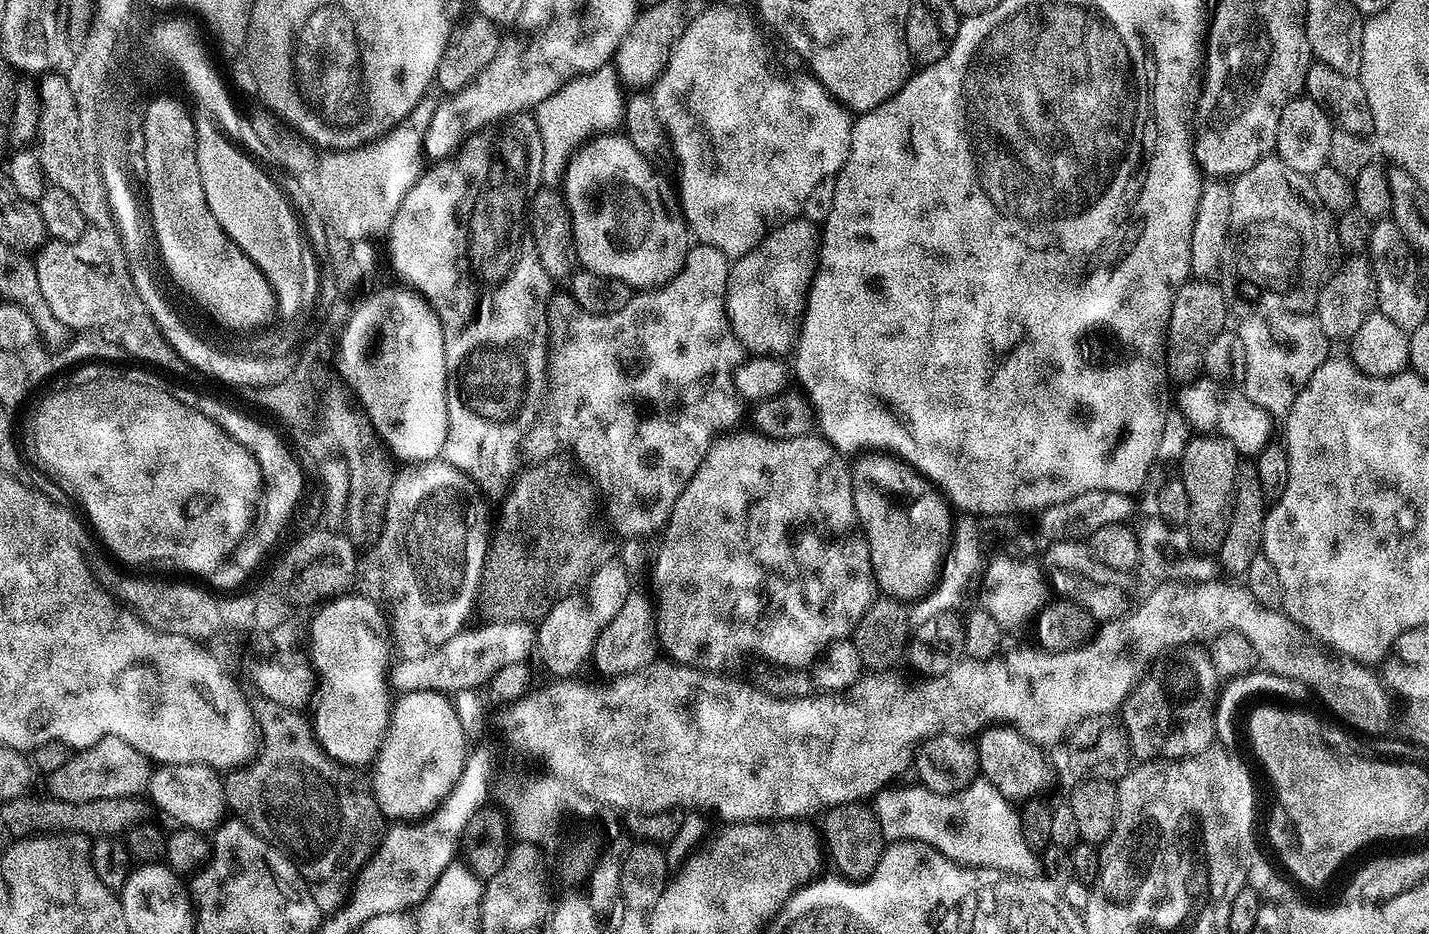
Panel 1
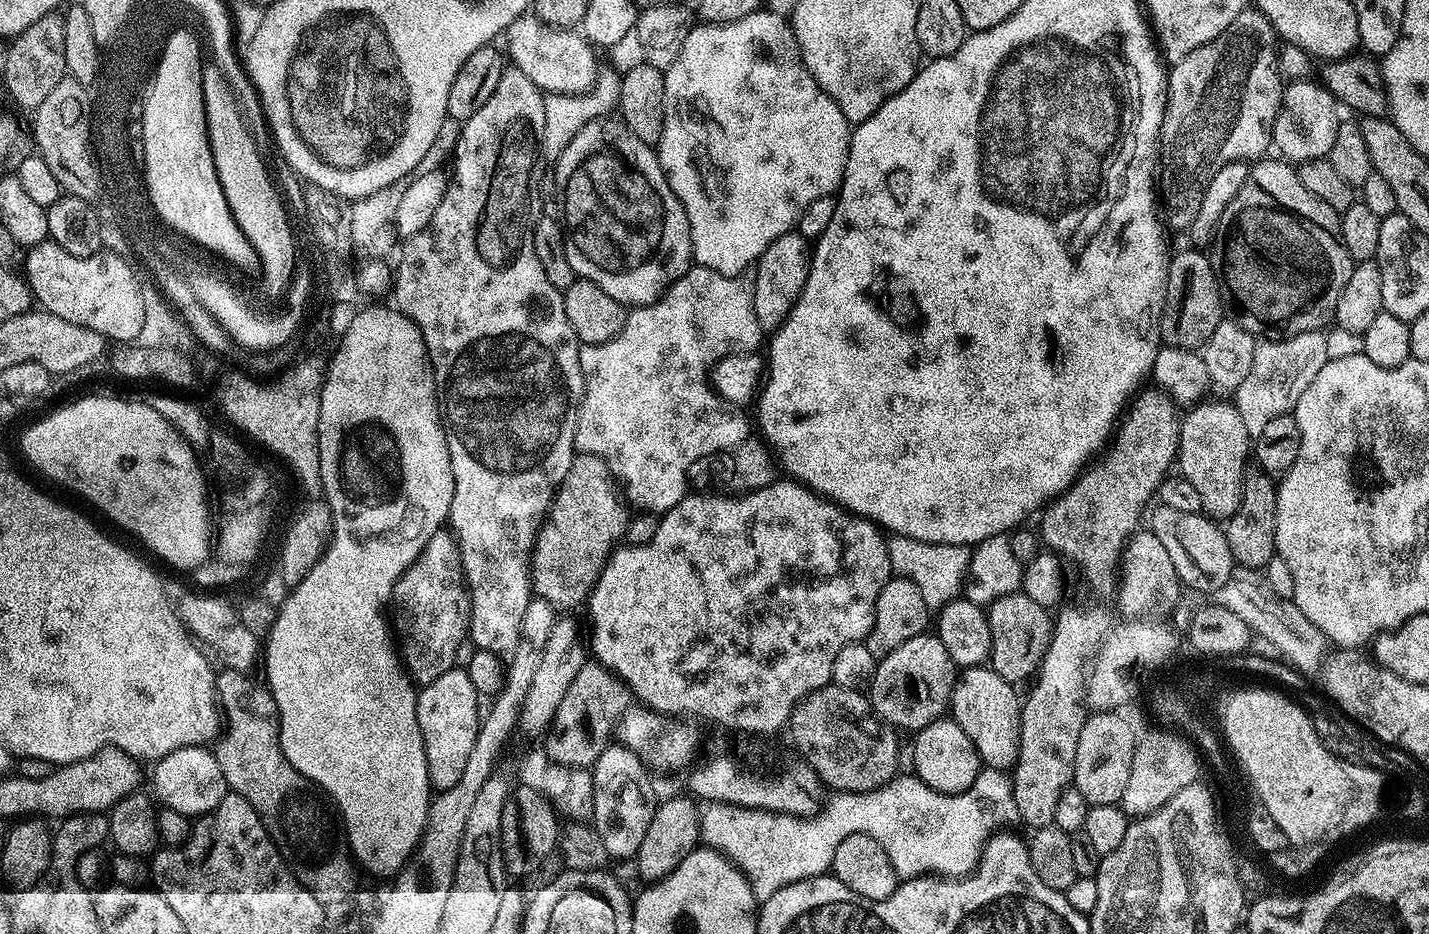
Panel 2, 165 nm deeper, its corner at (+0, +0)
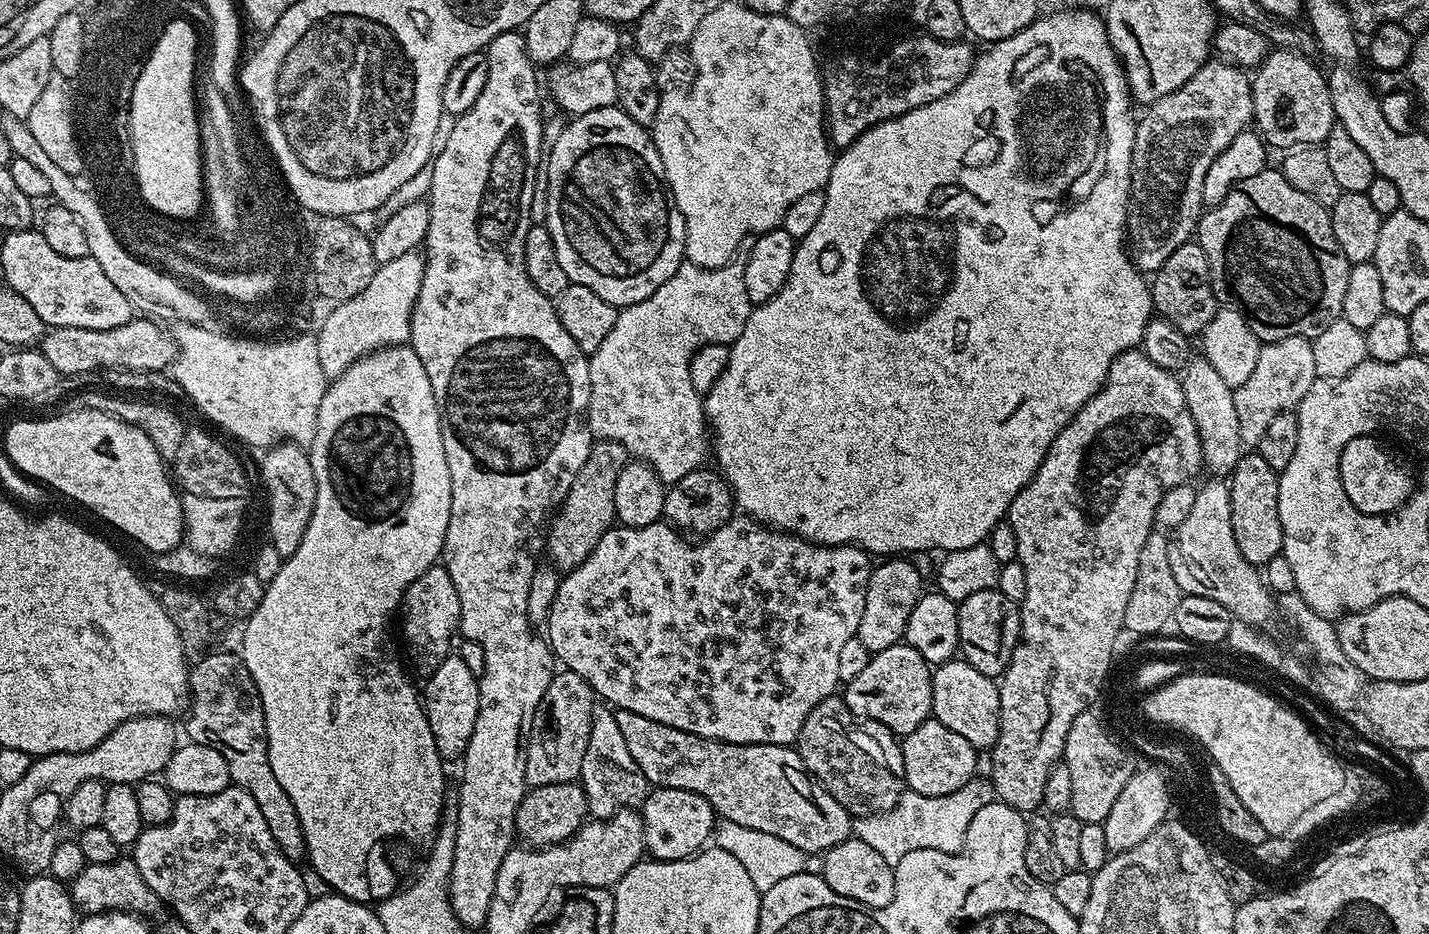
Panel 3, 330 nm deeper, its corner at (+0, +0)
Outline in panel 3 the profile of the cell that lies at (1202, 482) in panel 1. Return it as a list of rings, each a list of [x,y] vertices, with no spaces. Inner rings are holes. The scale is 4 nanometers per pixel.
[[[1193,358],[1184,369],[1180,381],[1186,394],[1186,406],[1194,418],[1194,426],[1200,435],[1200,455],[1205,469],[1212,471],[1216,478],[1227,477],[1240,461],[1242,445],[1238,434],[1238,414],[1234,411],[1232,388],[1222,382],[1218,370],[1203,358]]]

